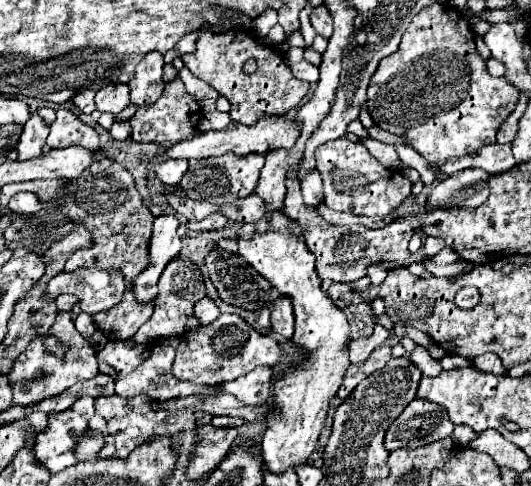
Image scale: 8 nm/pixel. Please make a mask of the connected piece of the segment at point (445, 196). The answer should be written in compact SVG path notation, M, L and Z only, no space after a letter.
M460 170L460 174L452 174L440 180L440 184L426 198L426 208L478 208L490 196L488 180L490 174L484 170Z

